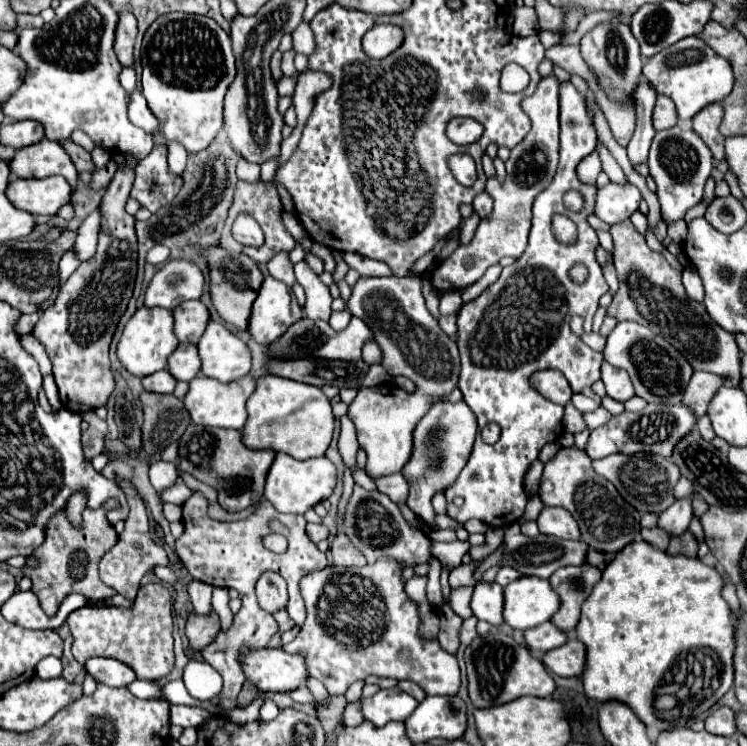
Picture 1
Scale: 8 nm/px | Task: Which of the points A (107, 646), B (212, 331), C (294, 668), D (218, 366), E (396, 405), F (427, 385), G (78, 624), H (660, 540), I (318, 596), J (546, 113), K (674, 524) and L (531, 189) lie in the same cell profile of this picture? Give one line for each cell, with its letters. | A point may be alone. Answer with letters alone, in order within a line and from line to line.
A G
B D
C
E F
H
I
J L
K

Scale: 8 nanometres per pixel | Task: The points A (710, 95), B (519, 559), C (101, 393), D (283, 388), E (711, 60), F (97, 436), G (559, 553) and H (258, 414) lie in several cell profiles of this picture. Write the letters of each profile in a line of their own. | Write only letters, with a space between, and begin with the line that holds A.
A E
B G
C
D H
F

